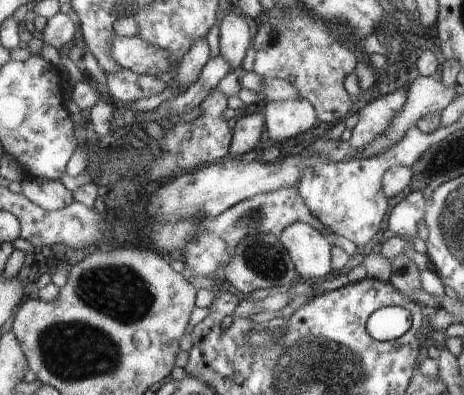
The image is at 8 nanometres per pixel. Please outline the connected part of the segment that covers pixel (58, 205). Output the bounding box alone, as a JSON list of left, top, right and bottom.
[23,177,74,211]

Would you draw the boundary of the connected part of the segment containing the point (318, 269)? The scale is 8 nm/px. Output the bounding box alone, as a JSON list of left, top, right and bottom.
[280,222,334,279]

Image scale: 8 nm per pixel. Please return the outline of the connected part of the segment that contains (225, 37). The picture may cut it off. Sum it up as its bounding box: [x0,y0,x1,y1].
[220,12,256,70]

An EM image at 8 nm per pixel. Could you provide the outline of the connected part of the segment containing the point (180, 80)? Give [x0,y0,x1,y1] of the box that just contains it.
[176,38,212,90]

